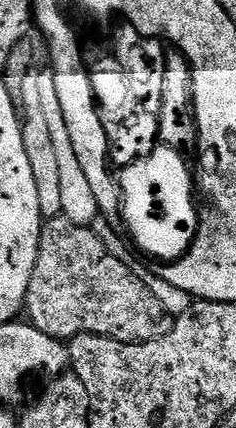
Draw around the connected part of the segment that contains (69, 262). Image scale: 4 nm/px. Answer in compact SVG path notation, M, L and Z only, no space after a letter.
M63 215L51 216L43 223L36 266L28 282L24 316L33 328L44 330L44 334L63 342L69 342L73 336L91 332L125 344L139 344L160 338L172 327L172 317L164 310L160 298L156 298L156 294L152 294L152 290L148 290L148 286L136 278L130 267L102 245L93 227L68 222Z

